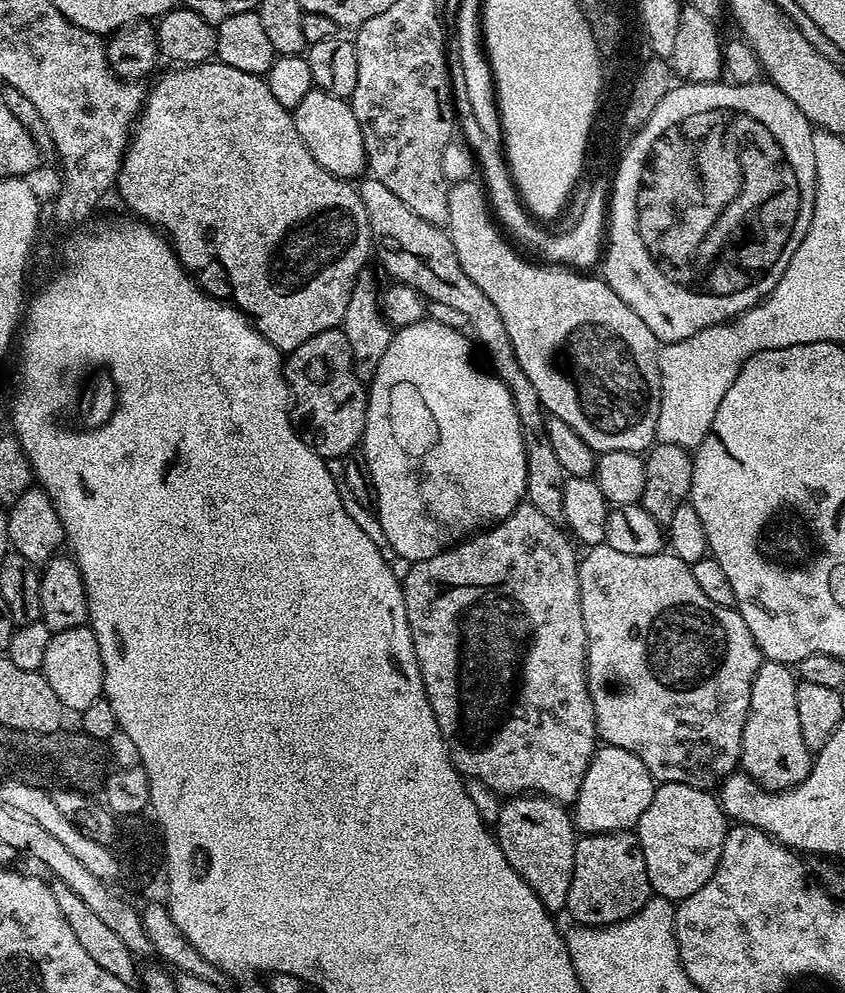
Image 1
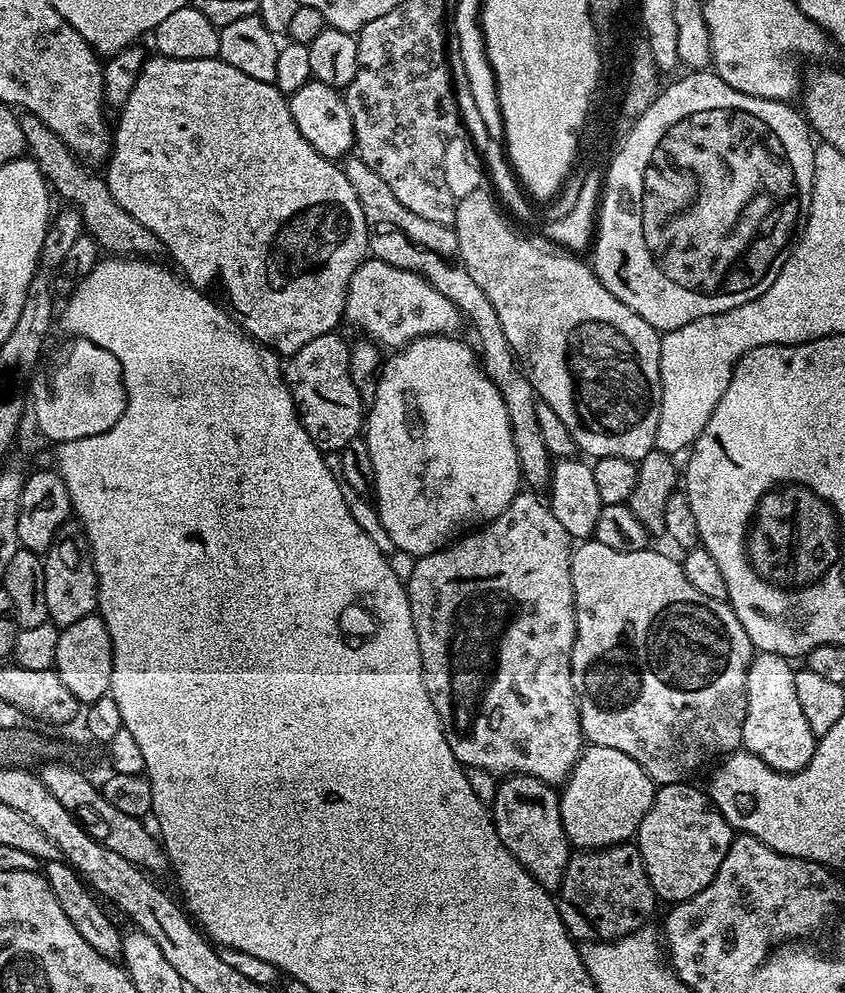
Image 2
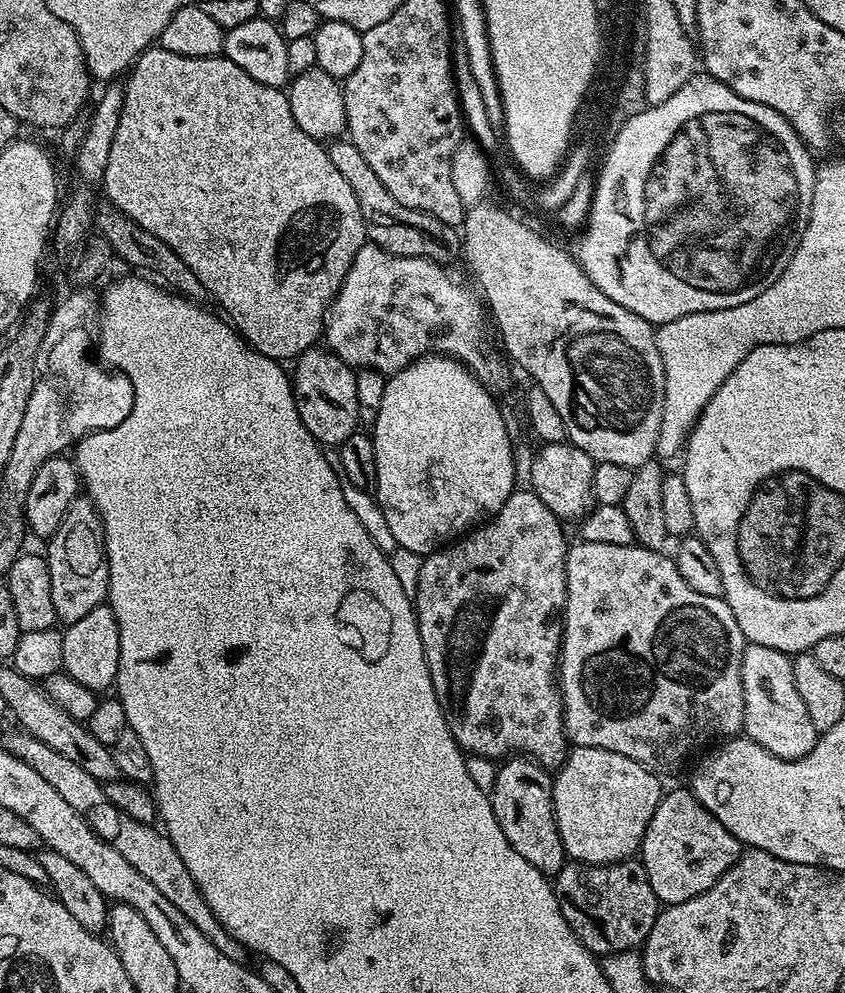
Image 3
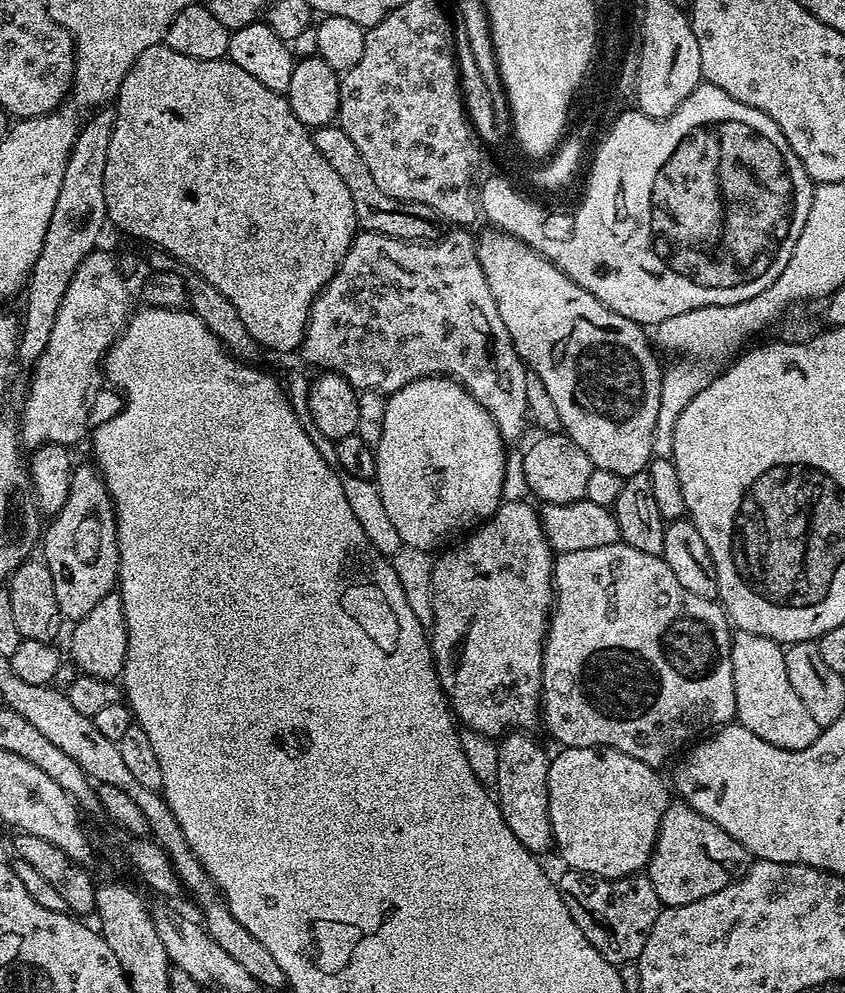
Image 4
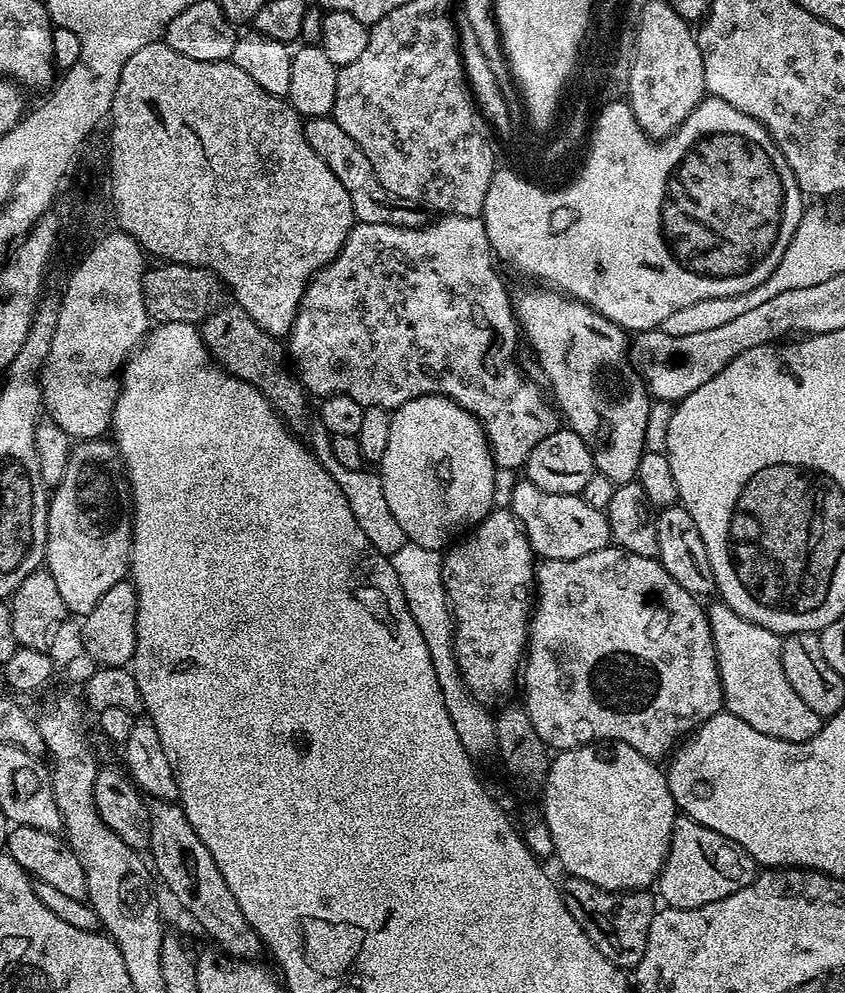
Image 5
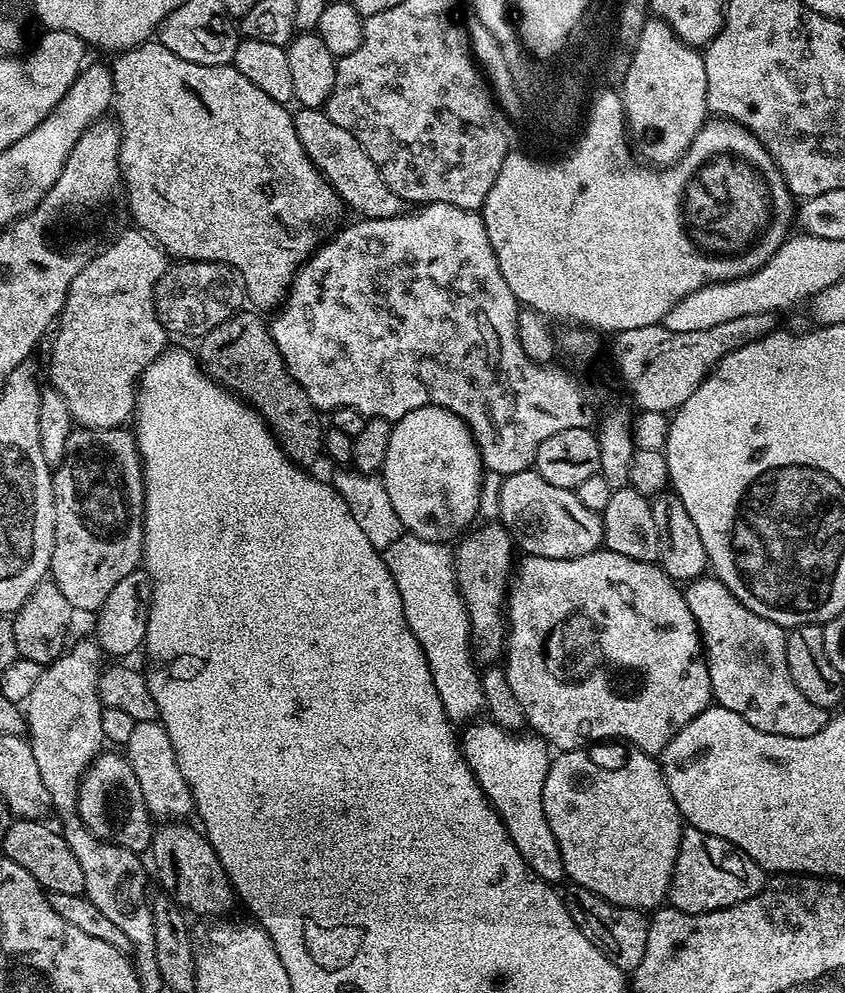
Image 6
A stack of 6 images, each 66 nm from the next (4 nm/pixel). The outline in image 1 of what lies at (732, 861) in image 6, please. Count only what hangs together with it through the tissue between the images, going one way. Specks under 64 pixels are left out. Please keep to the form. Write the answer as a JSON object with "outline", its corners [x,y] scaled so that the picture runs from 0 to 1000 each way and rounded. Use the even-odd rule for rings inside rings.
{"outline":[[[802,788],[781,790],[750,835],[760,848],[773,899],[785,906],[804,908],[831,896],[850,872],[863,833],[863,823],[839,795]]]}

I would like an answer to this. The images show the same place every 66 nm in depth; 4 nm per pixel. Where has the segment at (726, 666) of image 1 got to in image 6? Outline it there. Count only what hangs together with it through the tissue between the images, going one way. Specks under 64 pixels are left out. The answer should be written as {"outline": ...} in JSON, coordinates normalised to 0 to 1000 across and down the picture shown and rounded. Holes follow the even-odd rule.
{"outline":[[[707,554],[679,564],[652,564],[626,559],[619,563],[609,573],[599,601],[599,676],[604,695],[608,695],[613,711],[618,711],[624,732],[640,745],[663,757],[677,757],[680,753],[702,747],[738,746],[747,752],[759,753],[761,757],[780,759],[813,729],[840,712],[844,708],[843,692],[838,669],[833,666],[828,636],[824,632],[821,620],[817,618],[817,612],[812,610],[808,595],[786,577],[785,572],[776,568],[757,568],[754,564],[718,554]]]}

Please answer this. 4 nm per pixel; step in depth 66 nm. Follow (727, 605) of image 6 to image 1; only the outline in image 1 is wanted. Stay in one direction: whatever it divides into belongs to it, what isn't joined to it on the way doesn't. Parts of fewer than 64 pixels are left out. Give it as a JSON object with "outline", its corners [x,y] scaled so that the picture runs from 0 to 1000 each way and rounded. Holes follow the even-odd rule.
{"outline":[[[904,665],[888,695],[888,715],[878,735],[876,773],[882,781],[910,798],[929,798],[944,792],[961,774],[963,759],[949,743],[944,727],[944,681],[931,669]]]}

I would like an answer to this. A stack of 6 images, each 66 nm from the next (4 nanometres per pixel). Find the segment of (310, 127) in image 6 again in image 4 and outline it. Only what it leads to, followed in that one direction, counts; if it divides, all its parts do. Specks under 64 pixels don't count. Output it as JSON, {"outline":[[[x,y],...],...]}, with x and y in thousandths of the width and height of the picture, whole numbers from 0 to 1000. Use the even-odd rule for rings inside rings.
{"outline":[[[391,124],[373,130],[369,142],[372,147],[376,147],[376,155],[381,155],[381,159],[386,159],[386,163],[391,163],[391,168],[400,174],[400,179],[409,183],[409,191],[414,191],[414,199],[419,199],[421,225],[430,233],[457,236],[484,244],[510,244],[517,241],[523,230],[520,216],[509,211],[509,207],[499,207],[495,203],[476,203],[456,195],[443,183],[433,162],[428,160],[428,155],[424,155],[424,147],[419,147],[409,131]]]}

